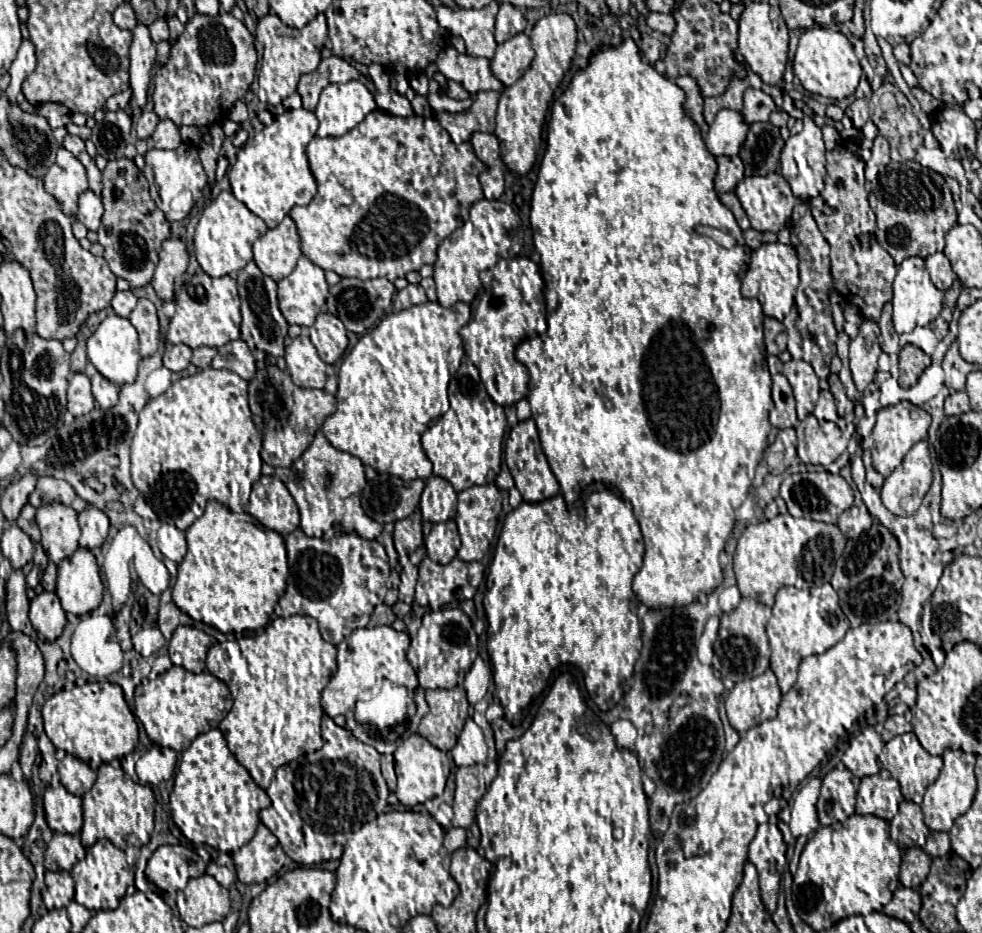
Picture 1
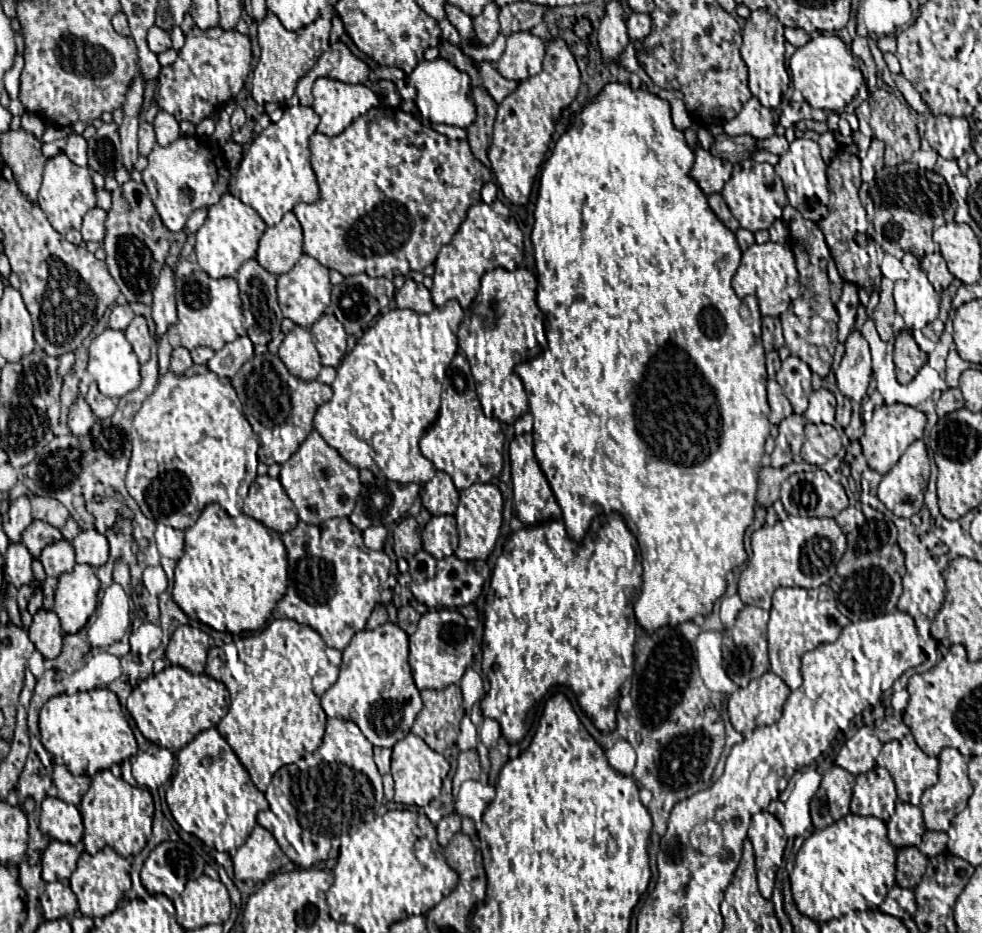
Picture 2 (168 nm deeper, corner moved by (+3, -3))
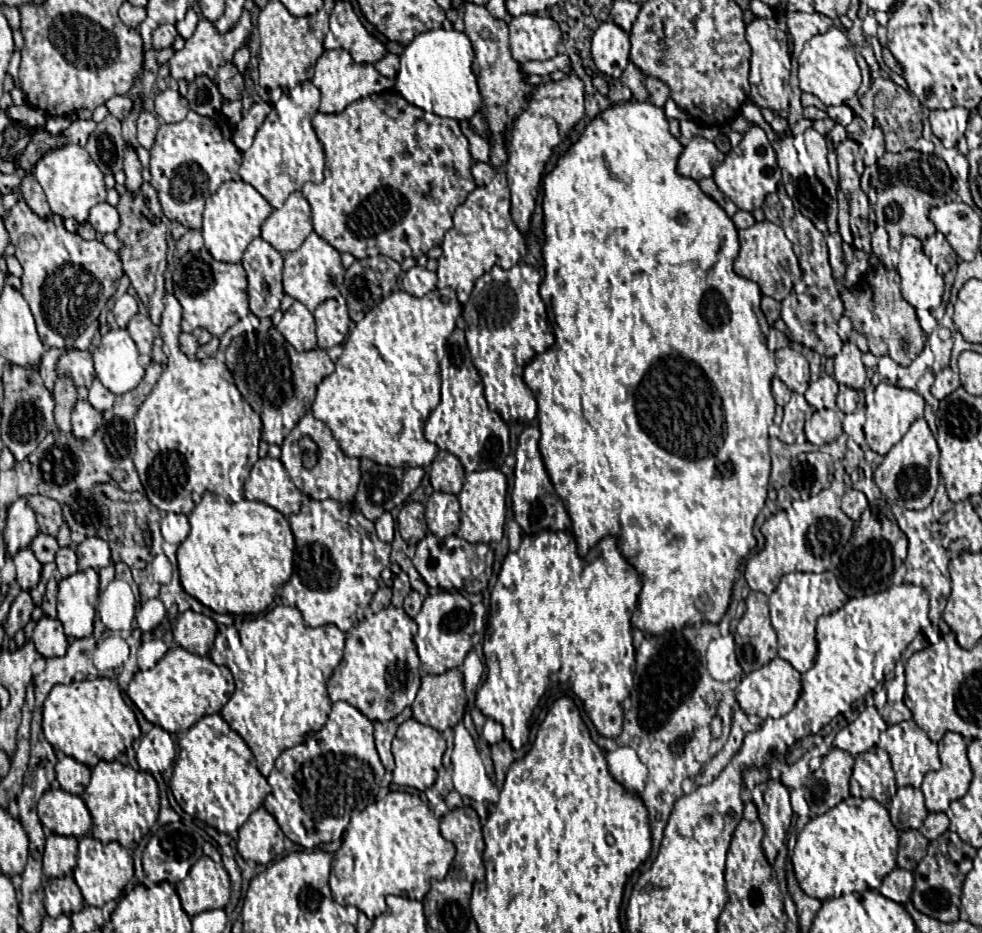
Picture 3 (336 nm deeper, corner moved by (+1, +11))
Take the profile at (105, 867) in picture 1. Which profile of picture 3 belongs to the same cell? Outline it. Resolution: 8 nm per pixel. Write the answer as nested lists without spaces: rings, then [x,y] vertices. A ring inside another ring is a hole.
[[[87,836],[79,840],[79,854],[77,854],[77,868],[75,868],[75,882],[89,906],[101,908],[109,900],[117,900],[123,894],[125,884],[134,876],[132,852],[117,844],[101,844],[99,840]]]

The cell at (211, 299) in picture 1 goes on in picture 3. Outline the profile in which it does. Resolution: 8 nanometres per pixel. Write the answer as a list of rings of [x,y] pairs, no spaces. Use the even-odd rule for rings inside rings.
[[[205,248],[197,254],[187,254],[181,258],[177,268],[173,270],[173,284],[175,298],[183,308],[183,332],[191,333],[195,328],[205,328],[213,336],[223,336],[223,332],[227,332],[233,324],[250,313],[247,276],[243,272],[243,266],[217,262]]]

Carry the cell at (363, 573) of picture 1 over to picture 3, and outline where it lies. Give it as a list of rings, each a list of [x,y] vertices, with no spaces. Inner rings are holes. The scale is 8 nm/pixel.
[[[307,500],[297,514],[289,518],[295,536],[295,566],[291,580],[281,588],[281,602],[285,606],[295,606],[307,626],[335,624],[341,632],[347,632],[359,620],[363,620],[365,608],[369,606],[373,594],[379,588],[381,570],[389,564],[391,544],[381,542],[375,534],[373,522],[363,518],[363,514],[353,506],[337,500]]]

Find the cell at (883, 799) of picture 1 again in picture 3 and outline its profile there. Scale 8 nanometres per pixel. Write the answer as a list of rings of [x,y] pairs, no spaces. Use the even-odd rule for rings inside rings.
[[[871,748],[854,759],[850,780],[851,795],[871,797],[881,804],[889,804],[889,798],[897,792],[897,785],[888,753],[883,748]]]

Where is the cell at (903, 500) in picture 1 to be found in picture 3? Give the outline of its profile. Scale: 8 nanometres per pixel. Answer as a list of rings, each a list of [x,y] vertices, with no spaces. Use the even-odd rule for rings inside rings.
[[[919,418],[911,424],[907,434],[885,454],[885,460],[881,466],[875,470],[873,480],[879,486],[879,490],[899,504],[901,508],[907,510],[923,510],[931,504],[937,484],[939,484],[939,470],[937,470],[937,460],[939,460],[939,446],[929,430],[925,418]]]

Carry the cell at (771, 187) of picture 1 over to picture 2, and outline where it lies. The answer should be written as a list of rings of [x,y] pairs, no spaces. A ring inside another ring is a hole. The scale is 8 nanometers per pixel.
[[[743,160],[733,166],[733,176],[721,190],[721,196],[725,198],[733,216],[739,220],[741,228],[751,230],[751,232],[769,230],[773,222],[781,218],[783,206],[787,204],[785,186],[781,178],[777,176],[775,168],[771,164],[759,164],[755,160]]]

